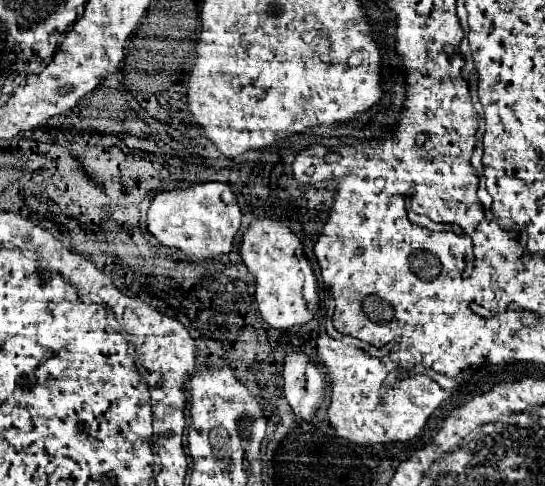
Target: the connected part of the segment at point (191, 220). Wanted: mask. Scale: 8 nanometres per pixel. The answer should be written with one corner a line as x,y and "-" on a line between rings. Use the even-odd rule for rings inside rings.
205,182
189,190
161,192
155,196
147,210
147,230
163,246
177,248
193,260
213,260
229,254
235,234
240,228
242,212
227,184
-
229,196
229,198
227,198

